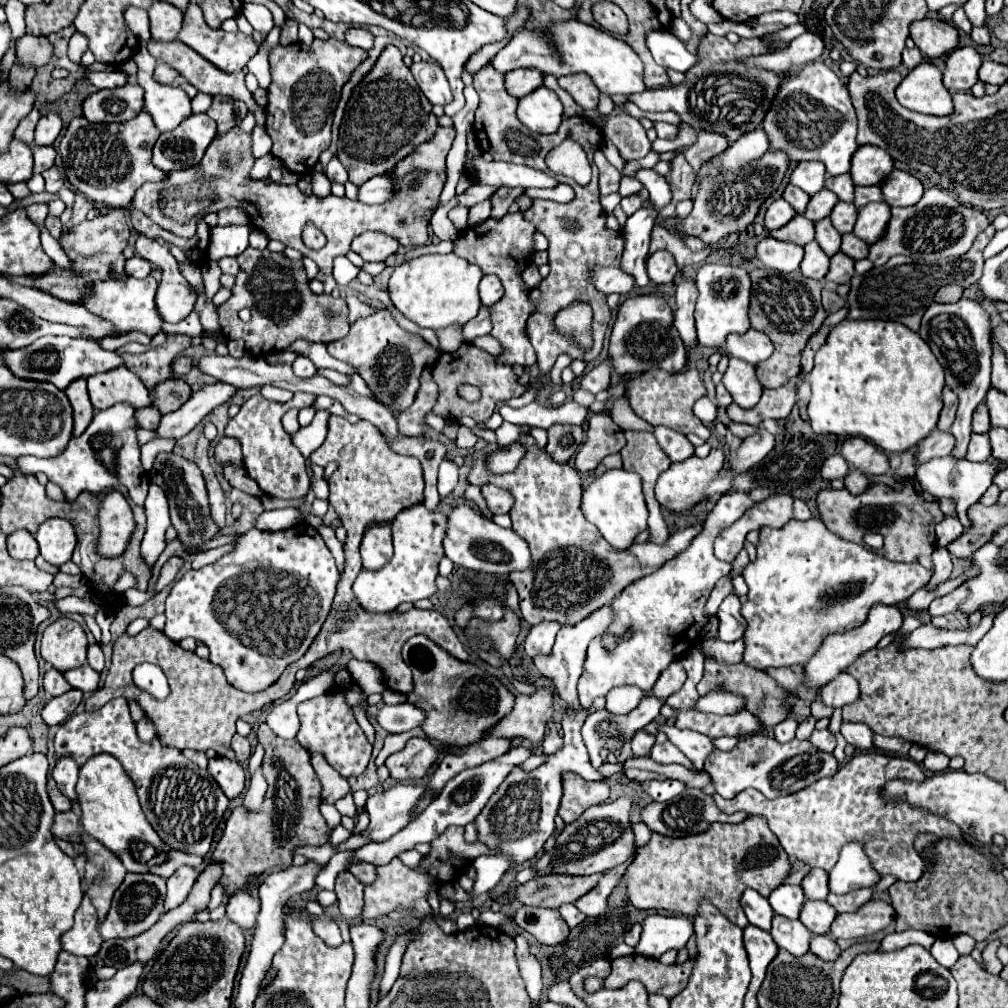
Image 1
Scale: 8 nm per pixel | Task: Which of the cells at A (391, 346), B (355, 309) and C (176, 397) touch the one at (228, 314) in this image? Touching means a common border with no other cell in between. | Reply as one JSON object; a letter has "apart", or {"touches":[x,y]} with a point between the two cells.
{"A":{"touches":[342,337]},"B":{"touches":[347,310]},"C":"apart"}

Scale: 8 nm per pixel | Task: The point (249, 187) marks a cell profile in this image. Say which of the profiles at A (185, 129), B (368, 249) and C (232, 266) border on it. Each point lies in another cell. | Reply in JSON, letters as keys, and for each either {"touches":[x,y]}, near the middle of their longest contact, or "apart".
{"A":{"touches":[198,163]},"B":{"touches":[374,231]},"C":"apart"}

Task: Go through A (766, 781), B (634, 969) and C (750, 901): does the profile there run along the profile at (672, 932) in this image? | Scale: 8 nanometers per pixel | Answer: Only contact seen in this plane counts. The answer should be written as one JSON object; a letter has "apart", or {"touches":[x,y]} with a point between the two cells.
{"A":"apart","B":{"touches":[646,956]},"C":"apart"}

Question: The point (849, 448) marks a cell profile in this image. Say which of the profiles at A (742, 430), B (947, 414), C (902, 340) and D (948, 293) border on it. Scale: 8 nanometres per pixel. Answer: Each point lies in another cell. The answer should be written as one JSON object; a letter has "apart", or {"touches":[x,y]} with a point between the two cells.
{"A":"apart","B":"apart","C":{"touches":[869,441]},"D":"apart"}

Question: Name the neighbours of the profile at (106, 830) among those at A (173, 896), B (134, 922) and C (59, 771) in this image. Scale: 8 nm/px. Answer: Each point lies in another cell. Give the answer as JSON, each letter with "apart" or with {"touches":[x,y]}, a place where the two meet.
{"A":{"touches":[179,868]},"B":{"touches":[148,872]},"C":{"touches":[75,787]}}

